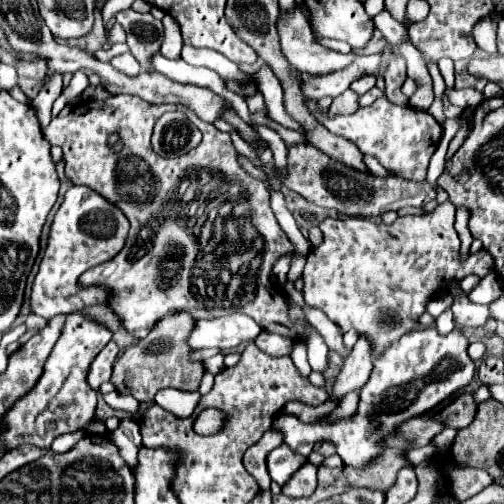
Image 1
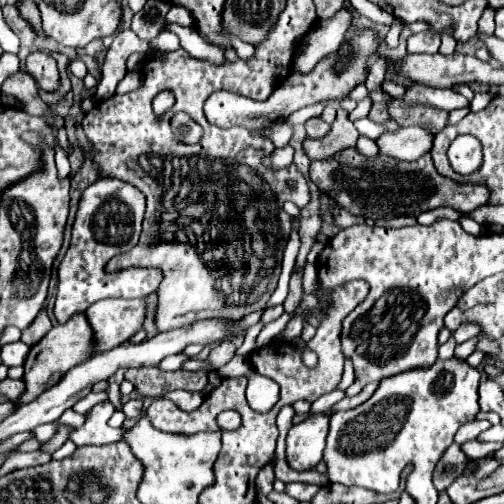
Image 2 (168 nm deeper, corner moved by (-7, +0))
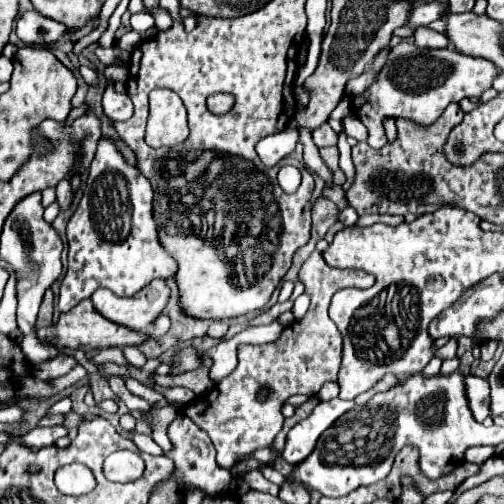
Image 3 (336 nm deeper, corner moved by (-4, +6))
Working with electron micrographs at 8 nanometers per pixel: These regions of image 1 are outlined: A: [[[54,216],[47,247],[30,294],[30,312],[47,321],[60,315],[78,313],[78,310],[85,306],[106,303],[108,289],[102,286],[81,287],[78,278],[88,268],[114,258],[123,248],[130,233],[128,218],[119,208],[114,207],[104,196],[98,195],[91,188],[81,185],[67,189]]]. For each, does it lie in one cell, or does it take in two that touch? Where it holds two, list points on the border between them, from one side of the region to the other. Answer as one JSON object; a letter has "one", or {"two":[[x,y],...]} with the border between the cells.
{"A":"one"}

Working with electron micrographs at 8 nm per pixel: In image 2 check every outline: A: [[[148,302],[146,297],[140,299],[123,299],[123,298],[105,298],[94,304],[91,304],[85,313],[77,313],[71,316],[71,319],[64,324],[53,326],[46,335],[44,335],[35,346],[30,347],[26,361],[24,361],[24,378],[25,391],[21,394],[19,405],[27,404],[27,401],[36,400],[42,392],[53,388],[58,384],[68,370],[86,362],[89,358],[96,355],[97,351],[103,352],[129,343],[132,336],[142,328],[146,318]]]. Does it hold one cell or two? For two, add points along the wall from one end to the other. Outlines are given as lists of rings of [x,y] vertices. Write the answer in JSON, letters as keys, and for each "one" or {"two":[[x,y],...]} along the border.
{"A":{"two":[[85,313],[87,322],[94,333],[97,350]]}}

